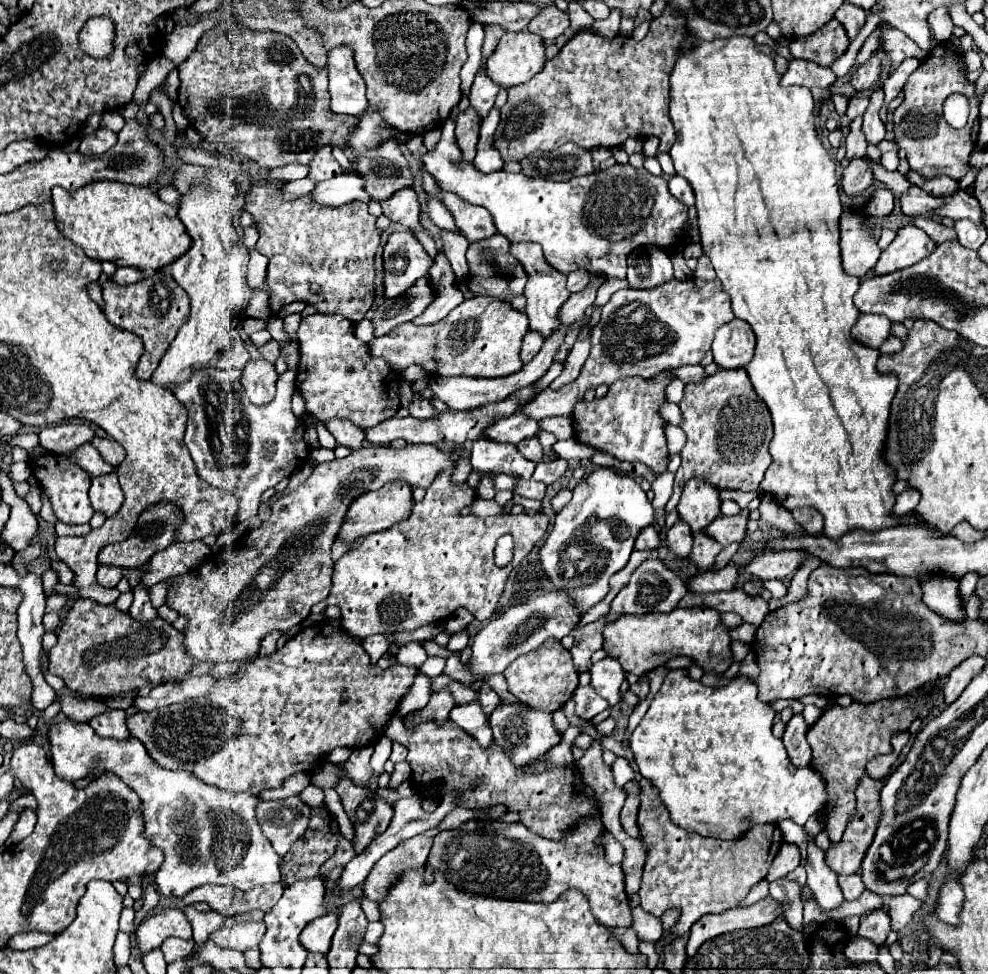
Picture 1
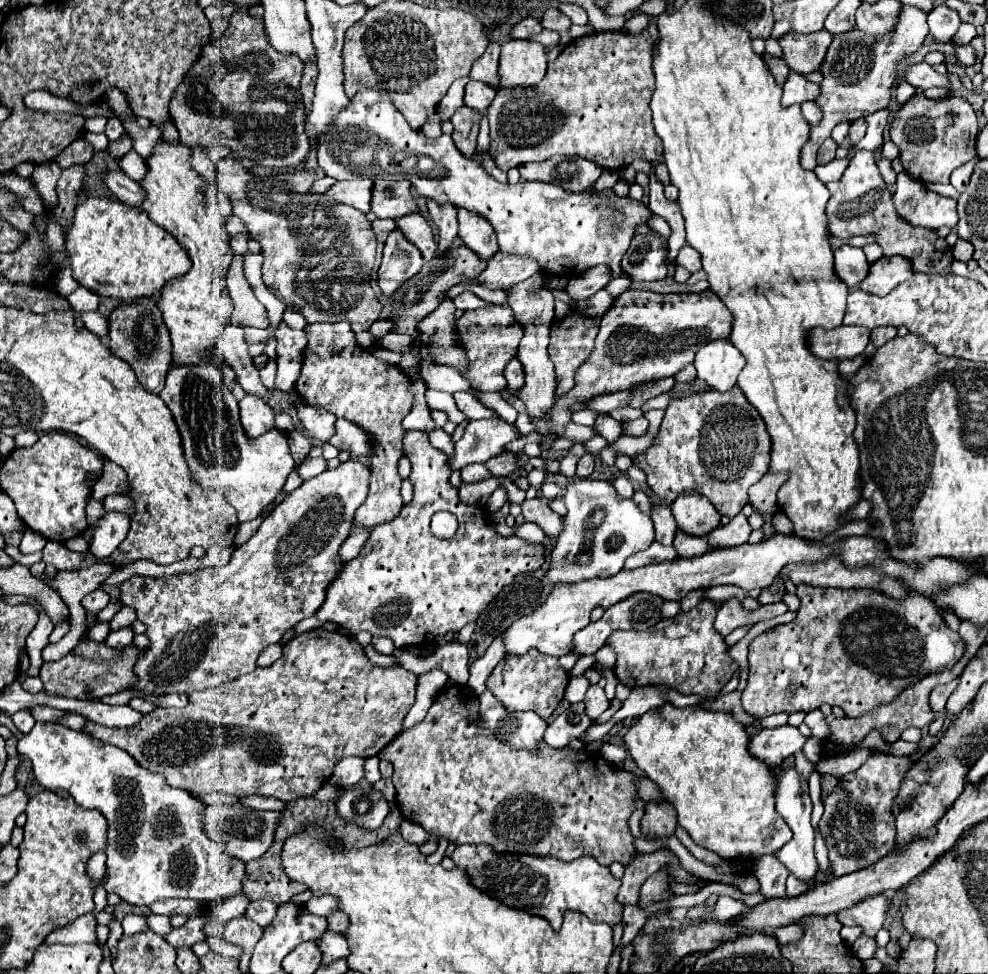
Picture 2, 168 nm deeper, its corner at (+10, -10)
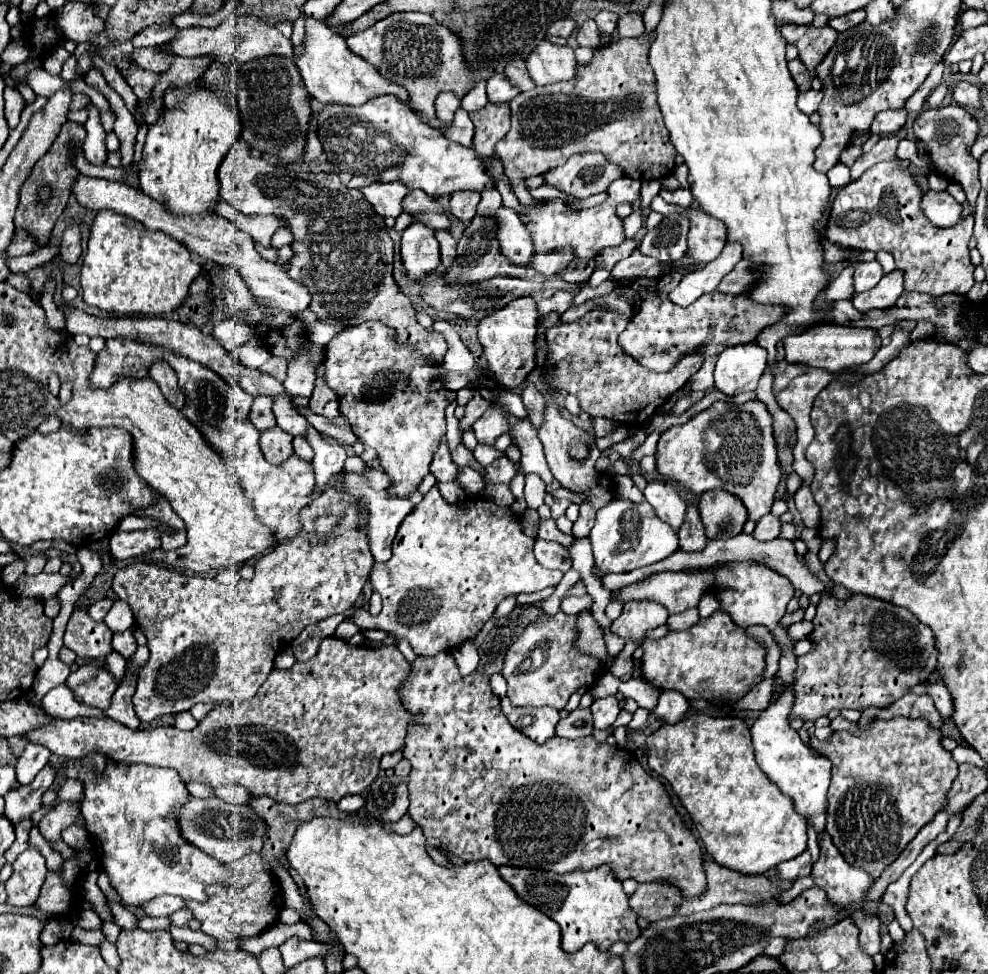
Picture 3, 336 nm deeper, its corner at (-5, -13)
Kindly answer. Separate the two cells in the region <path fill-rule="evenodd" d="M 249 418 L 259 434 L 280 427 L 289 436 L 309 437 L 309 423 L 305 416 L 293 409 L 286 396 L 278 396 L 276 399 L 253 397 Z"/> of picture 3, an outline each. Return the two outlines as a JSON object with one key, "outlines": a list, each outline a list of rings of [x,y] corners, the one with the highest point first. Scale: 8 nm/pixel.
{"outlines":[[[[278,396],[273,399],[273,412],[276,417],[277,427],[280,427],[289,436],[309,437],[309,423],[305,416],[293,409],[289,397]]],[[[253,397],[249,418],[253,426],[256,426],[259,434],[268,429],[276,428],[273,399],[269,397]]]]}

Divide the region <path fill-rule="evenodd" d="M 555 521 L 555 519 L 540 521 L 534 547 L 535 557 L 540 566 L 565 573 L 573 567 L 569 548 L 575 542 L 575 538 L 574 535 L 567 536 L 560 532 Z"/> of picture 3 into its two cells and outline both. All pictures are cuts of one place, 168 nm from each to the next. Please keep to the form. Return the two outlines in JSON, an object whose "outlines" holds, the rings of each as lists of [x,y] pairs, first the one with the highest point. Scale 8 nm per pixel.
{"outlines":[[[[555,519],[541,520],[539,523],[539,529],[537,530],[537,539],[554,542],[558,541],[558,543],[561,543],[562,547],[569,549],[575,542],[574,535],[567,536],[567,534],[560,532],[556,527],[557,525],[555,521]]],[[[536,539],[534,551],[537,562],[546,569],[565,573],[573,567],[569,549],[562,547],[558,541]]]]}

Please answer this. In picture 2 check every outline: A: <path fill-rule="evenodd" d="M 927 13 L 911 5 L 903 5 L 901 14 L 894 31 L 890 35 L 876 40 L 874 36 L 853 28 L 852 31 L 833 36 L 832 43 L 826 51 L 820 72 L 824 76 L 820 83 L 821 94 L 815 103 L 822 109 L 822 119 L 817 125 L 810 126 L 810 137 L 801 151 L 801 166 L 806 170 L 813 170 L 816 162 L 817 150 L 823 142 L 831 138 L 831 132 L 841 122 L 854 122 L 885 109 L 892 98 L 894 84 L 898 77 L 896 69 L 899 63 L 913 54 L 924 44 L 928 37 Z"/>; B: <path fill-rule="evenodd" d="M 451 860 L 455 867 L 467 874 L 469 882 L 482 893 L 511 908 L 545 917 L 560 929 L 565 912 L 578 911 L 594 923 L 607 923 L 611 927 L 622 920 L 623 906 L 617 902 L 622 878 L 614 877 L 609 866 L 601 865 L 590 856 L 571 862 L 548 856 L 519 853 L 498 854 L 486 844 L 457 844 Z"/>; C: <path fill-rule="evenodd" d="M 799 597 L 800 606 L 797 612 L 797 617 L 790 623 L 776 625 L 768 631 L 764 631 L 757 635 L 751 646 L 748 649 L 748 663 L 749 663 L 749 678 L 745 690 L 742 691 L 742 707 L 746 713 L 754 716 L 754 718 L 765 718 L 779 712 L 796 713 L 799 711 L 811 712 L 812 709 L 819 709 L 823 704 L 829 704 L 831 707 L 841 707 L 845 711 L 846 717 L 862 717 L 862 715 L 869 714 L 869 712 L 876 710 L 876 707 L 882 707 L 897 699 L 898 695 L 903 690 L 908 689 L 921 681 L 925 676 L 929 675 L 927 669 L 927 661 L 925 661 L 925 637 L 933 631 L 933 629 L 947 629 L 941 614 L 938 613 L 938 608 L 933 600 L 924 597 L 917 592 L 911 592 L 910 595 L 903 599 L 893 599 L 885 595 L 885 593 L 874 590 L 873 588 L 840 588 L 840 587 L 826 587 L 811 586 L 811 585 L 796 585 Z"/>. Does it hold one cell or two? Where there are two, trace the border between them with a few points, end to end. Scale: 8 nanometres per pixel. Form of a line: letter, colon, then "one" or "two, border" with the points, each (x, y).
A: one
B: one
C: one

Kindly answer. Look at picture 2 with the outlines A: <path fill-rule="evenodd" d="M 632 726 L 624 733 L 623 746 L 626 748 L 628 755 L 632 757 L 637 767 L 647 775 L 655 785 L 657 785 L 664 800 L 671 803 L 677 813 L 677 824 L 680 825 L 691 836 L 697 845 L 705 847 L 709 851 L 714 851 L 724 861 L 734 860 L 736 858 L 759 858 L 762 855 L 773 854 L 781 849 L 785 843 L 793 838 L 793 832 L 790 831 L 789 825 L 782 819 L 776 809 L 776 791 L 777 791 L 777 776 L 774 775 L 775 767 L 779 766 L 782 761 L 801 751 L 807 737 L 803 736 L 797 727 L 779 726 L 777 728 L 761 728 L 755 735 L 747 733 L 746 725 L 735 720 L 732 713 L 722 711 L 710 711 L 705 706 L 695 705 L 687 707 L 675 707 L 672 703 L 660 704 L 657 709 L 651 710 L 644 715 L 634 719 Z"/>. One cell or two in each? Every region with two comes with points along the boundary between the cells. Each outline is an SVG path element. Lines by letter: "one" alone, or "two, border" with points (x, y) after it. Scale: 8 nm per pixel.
A: two, border (752, 735), (749, 743), (750, 752), (761, 759), (772, 770)

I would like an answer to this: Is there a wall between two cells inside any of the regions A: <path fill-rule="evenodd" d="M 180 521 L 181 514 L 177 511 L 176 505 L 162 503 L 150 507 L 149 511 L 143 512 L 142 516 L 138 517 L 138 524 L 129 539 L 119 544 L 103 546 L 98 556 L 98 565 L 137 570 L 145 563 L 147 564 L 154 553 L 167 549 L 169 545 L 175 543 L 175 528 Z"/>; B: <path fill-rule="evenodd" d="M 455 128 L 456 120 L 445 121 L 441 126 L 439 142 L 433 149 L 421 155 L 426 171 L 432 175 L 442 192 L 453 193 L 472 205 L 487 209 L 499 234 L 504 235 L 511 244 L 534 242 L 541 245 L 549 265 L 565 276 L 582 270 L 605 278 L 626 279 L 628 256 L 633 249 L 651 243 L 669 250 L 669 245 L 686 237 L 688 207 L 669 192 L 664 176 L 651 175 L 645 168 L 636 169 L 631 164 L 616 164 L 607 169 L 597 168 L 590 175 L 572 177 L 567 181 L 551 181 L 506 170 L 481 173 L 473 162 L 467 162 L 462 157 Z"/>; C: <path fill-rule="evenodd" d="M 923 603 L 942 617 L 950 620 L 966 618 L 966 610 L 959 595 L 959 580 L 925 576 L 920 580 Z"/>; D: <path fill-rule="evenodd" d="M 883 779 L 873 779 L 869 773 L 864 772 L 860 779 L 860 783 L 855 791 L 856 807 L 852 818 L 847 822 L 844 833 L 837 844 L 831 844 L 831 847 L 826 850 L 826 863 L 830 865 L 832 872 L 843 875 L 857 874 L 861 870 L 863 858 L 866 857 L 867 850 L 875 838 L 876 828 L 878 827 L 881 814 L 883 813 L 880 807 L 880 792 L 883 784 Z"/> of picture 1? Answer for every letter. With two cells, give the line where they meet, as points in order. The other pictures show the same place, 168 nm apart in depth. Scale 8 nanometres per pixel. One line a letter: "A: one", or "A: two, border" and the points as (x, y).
A: one
B: one
C: one
D: one

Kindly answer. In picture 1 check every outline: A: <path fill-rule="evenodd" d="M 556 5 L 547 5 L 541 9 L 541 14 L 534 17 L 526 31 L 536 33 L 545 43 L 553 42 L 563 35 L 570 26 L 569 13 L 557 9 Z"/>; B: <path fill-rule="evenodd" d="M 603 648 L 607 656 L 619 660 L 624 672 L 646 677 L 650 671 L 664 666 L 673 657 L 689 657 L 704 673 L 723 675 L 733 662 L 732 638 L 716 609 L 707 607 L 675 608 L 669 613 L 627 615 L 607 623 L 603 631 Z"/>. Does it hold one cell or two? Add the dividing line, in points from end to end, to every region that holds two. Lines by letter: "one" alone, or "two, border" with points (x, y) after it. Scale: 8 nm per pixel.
A: one
B: one

